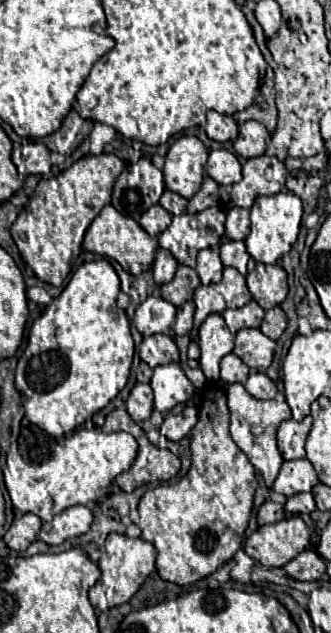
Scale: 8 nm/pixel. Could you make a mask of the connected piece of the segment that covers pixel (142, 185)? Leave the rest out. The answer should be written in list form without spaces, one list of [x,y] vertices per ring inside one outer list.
[[[139,159],[125,167],[117,177],[111,205],[119,213],[139,221],[139,217],[159,201],[163,191],[165,183],[161,169],[157,169],[149,159]]]

